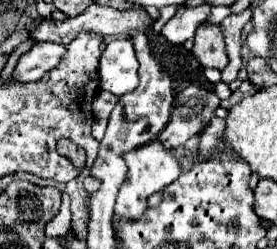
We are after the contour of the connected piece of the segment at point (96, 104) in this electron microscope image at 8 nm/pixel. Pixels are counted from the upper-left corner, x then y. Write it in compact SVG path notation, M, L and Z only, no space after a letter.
M100 91L100 93L98 93L98 99L94 99L92 103L95 118L108 119L108 115L110 115L112 109L114 109L114 95L110 95L110 93L106 93L106 91Z

